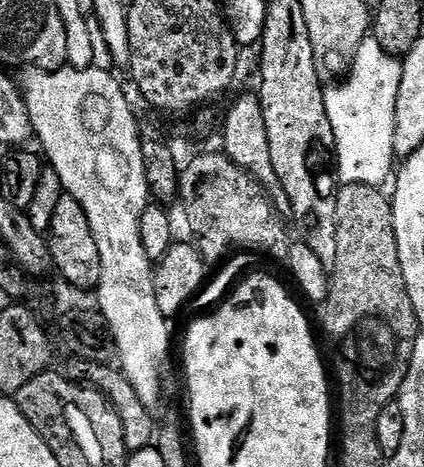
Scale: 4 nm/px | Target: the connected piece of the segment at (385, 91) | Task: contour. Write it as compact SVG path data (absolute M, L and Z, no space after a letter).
M362 50L353 59L353 65L357 68L357 76L377 76L377 80L346 79L344 84L349 88L357 88L357 92L341 92L333 104L325 104L333 131L335 172L340 183L345 186L362 184L365 188L381 188L388 180L390 183L395 172L393 139L396 98L399 96L403 64L396 55L380 50L372 51Z

